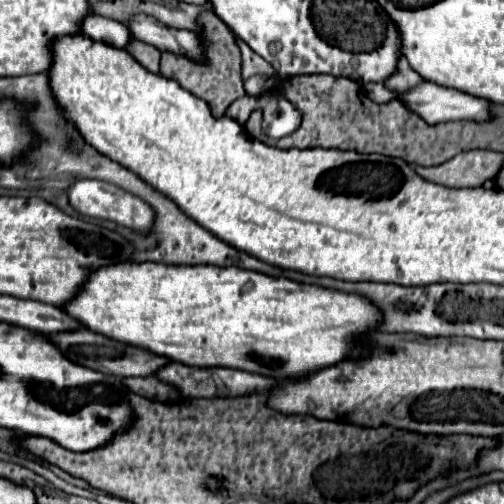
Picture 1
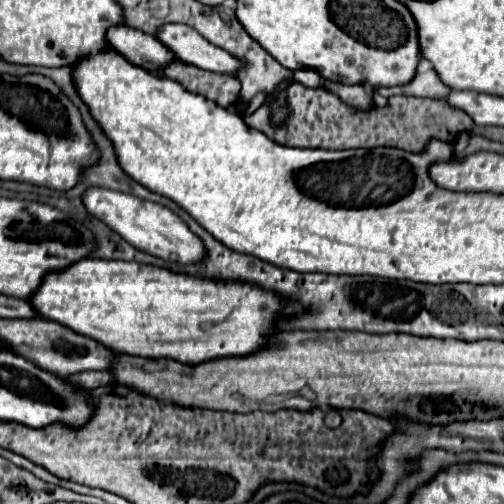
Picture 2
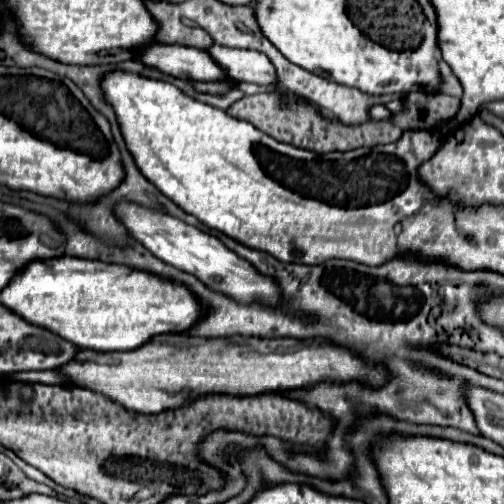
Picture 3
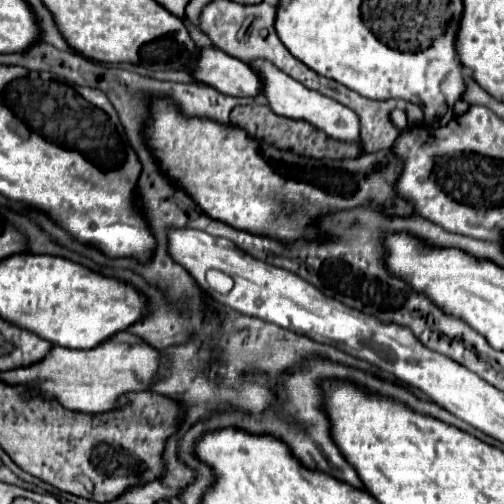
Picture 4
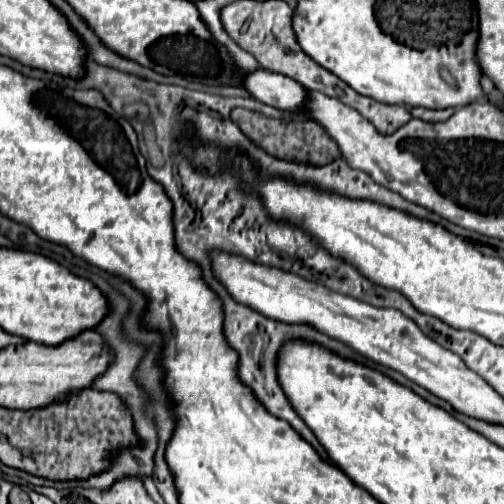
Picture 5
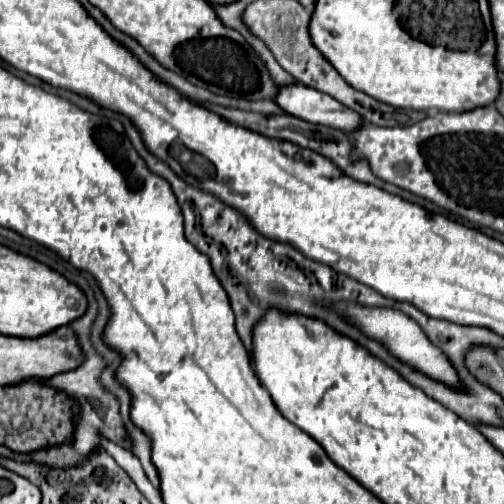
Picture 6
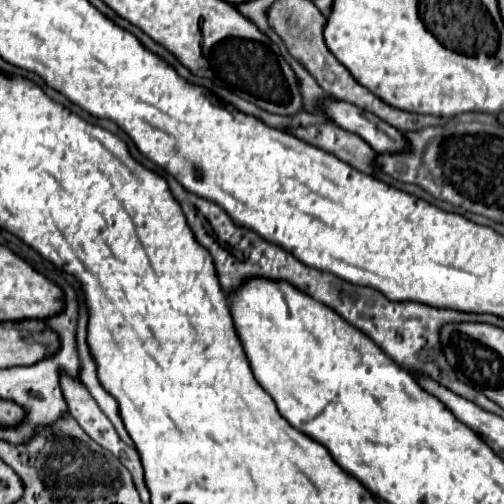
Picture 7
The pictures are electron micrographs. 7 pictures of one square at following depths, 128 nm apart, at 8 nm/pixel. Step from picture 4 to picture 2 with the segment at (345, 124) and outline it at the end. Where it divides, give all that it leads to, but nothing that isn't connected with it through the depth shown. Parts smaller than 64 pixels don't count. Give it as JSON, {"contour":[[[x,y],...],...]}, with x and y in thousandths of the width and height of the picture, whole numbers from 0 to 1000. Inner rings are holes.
{"contour":[[[325,48],[325,56],[313,63],[313,75],[349,107],[349,115],[413,143],[468,147],[484,131],[480,119],[452,111],[452,103],[429,95],[369,48]]]}

